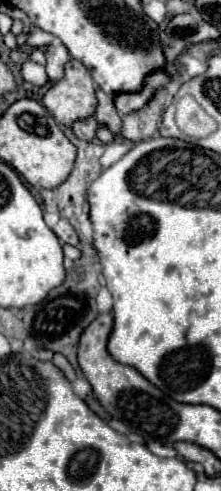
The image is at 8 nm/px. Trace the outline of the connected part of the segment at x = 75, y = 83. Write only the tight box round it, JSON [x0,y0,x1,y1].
[42,59,96,127]

